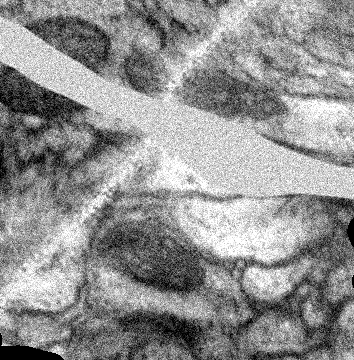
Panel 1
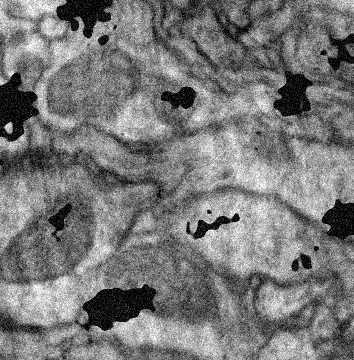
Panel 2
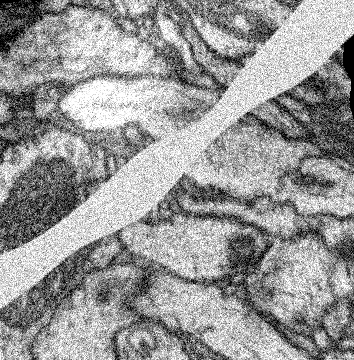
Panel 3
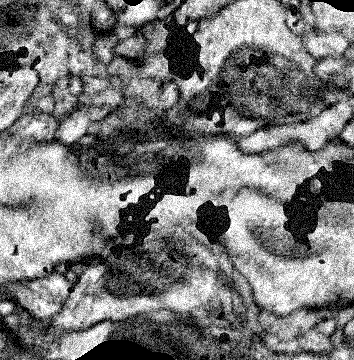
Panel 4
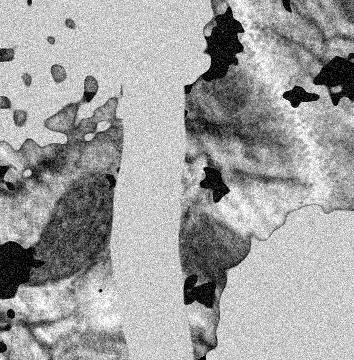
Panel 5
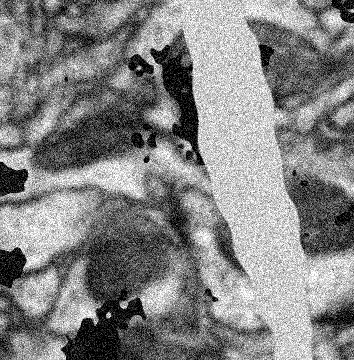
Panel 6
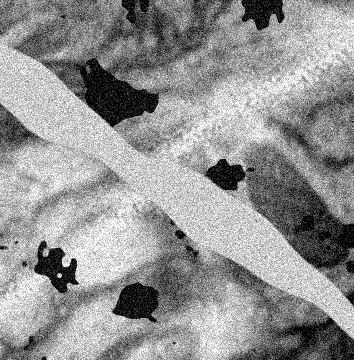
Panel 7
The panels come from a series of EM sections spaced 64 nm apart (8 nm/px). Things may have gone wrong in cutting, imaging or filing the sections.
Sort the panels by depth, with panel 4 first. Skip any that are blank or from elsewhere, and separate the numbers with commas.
4, 6, 1, 2, 5, 7, 3

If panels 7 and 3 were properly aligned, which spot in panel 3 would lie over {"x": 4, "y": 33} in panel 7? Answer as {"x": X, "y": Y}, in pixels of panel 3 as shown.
{"x": 338, "y": 65}

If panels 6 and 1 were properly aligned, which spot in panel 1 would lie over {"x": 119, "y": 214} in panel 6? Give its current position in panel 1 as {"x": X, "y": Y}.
{"x": 166, "y": 213}

